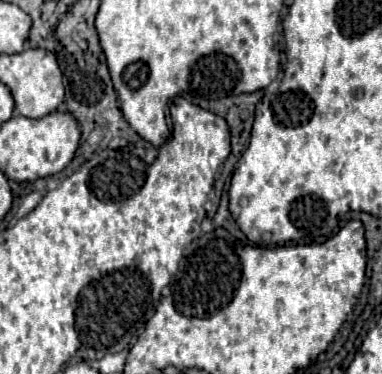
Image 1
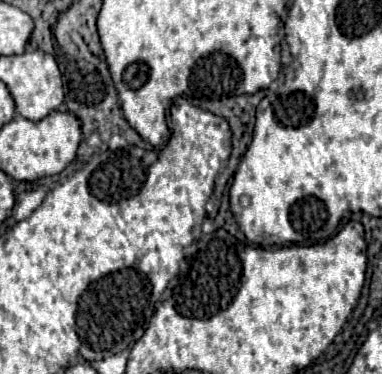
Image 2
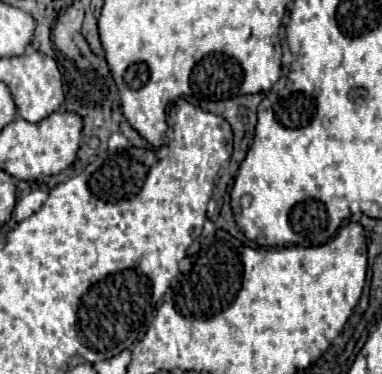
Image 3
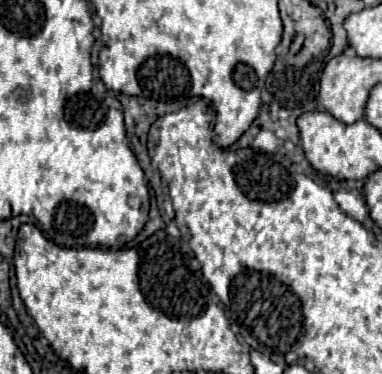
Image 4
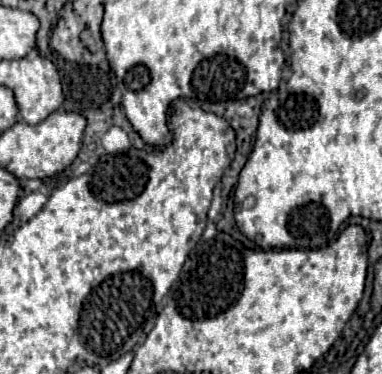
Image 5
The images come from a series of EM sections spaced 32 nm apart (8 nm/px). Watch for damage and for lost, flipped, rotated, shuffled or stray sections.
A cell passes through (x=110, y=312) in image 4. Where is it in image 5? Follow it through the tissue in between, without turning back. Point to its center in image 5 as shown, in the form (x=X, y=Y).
(x=255, y=320)

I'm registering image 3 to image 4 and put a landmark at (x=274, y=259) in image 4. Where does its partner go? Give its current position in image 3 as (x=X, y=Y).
(x=107, y=259)

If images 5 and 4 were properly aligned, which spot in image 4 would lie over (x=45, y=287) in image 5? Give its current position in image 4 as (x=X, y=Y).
(x=336, y=287)

